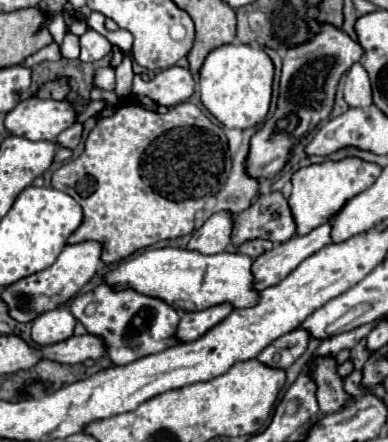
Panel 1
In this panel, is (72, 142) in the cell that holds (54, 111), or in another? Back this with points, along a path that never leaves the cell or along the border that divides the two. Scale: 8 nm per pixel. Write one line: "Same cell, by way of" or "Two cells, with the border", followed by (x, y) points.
Two cells, with the border (55, 141), (55, 139), (58, 137), (58, 134), (61, 134), (64, 130), (66, 130), (66, 128), (70, 128), (70, 126), (73, 126), (75, 123)

